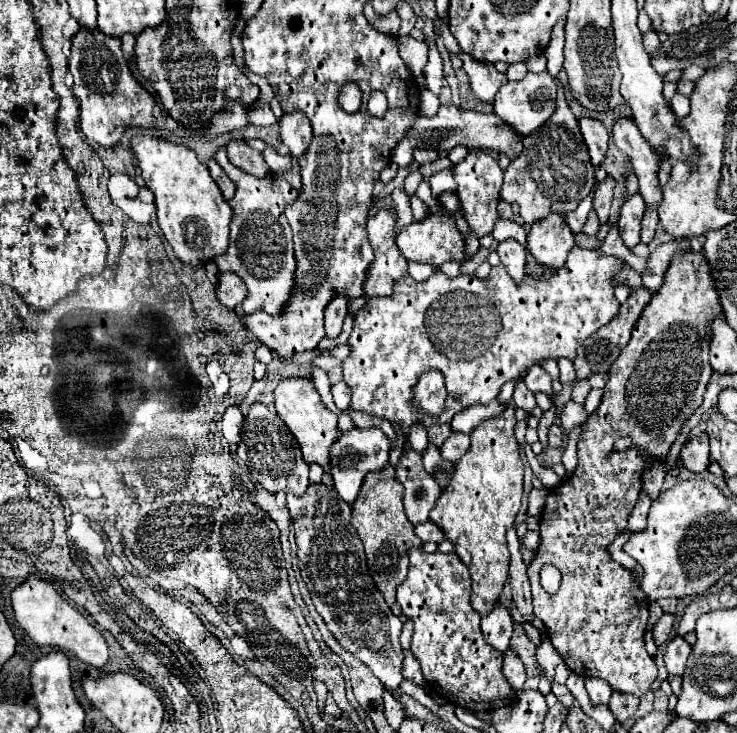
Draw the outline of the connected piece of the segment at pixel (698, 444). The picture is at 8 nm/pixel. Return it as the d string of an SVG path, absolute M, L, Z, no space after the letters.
M700 433L692 437L684 447L682 447L682 463L686 469L694 473L702 473L710 465L710 439L708 433Z

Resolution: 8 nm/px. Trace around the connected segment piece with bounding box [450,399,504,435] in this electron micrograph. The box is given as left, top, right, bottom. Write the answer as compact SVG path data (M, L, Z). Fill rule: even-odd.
M496 399L490 401L488 405L472 405L472 407L460 411L460 413L456 413L450 427L456 433L466 433L468 435L480 421L484 421L486 417L494 417L502 409L504 409L504 405L500 405Z

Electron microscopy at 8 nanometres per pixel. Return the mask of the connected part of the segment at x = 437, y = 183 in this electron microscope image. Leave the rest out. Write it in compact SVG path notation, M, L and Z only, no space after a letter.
M444 169L436 173L430 179L430 187L432 196L435 199L445 191L456 192L457 185L452 171L450 169Z

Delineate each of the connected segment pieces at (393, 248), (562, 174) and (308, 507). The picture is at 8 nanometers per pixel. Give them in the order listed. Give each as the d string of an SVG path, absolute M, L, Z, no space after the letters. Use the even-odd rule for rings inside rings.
M380 209L368 217L368 239L374 249L374 261L364 281L364 297L384 297L392 293L392 285L408 275L408 261L396 245L398 215L394 209Z
M558 89L556 113L540 127L536 133L524 137L524 151L520 157L510 161L504 171L504 183L500 197L508 203L518 203L520 217L526 223L548 217L550 213L568 213L578 207L578 203L590 193L594 183L594 167L584 145L578 121L570 111L564 91Z
M310 483L304 497L288 495L288 511L294 523L300 575L310 591L316 611L346 651L370 667L384 687L396 689L402 683L404 651L398 641L402 621L390 611L384 595L376 589L370 577L364 545L356 529L350 525L352 507L340 499L334 487ZM336 539L340 541L338 547L334 545Z

